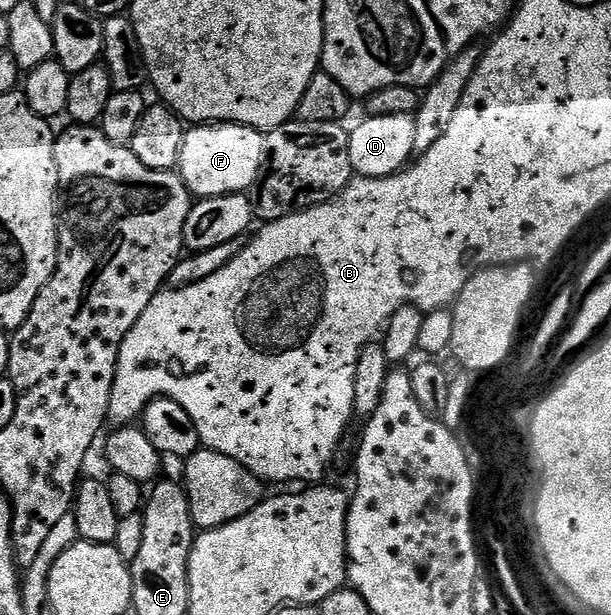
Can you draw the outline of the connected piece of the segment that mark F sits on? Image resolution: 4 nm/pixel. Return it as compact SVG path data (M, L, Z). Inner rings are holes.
M207 122L202 126L191 126L183 133L183 145L179 151L177 171L183 177L185 186L192 197L228 196L234 192L246 193L257 178L257 170L261 170L261 154L263 153L264 133L258 128L247 128L244 124L220 124Z

